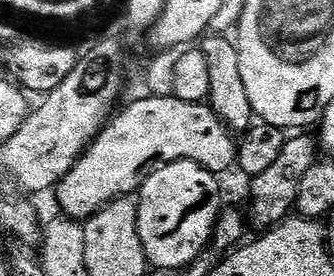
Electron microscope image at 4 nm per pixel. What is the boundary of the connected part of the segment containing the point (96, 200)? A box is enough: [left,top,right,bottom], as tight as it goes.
[56,96,238,220]

